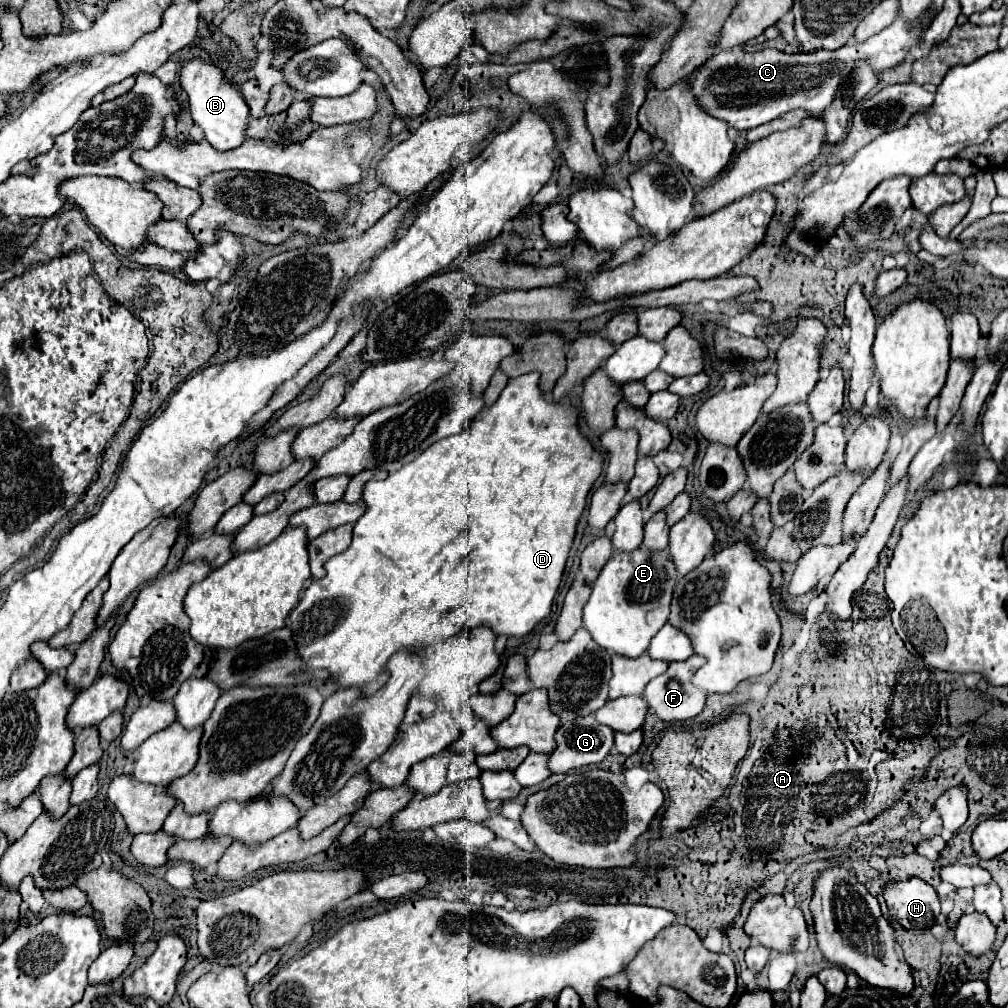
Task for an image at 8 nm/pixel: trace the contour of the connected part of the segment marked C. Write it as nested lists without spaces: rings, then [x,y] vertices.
[[[897,16],[897,20],[877,36],[865,42],[845,44],[833,52],[813,50],[787,54],[777,48],[743,50],[737,46],[729,52],[719,52],[709,58],[699,70],[693,72],[693,76],[689,76],[687,82],[689,90],[711,116],[725,120],[737,130],[751,130],[795,108],[805,108],[811,114],[821,114],[833,102],[841,80],[853,70],[855,60],[869,62],[881,74],[905,58],[909,48],[917,44],[917,34],[917,24],[907,26],[903,24],[903,18]]]

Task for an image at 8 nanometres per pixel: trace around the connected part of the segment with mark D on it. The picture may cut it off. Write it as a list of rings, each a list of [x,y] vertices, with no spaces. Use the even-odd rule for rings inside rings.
[[[531,372],[511,378],[507,382],[507,388],[497,398],[497,402],[489,408],[483,408],[473,418],[473,422],[465,426],[463,432],[431,444],[425,452],[421,452],[421,456],[417,456],[417,460],[405,464],[397,472],[389,474],[385,480],[369,480],[365,484],[363,500],[367,504],[367,510],[353,524],[353,542],[345,552],[325,562],[327,576],[321,580],[313,580],[311,586],[303,592],[295,610],[291,612],[293,638],[307,668],[311,670],[325,668],[329,670],[331,682],[335,686],[343,686],[343,688],[359,686],[367,694],[373,694],[385,684],[387,678],[387,674],[383,672],[385,662],[403,648],[419,652],[435,644],[437,640],[457,634],[465,626],[469,628],[489,626],[497,636],[505,634],[519,638],[529,634],[543,618],[551,614],[553,598],[557,594],[563,576],[563,568],[575,538],[575,530],[587,504],[587,494],[603,470],[603,454],[597,448],[593,448],[593,444],[579,432],[577,426],[579,408],[563,402],[547,402],[545,394],[539,388],[539,376],[541,376],[539,372]]]

